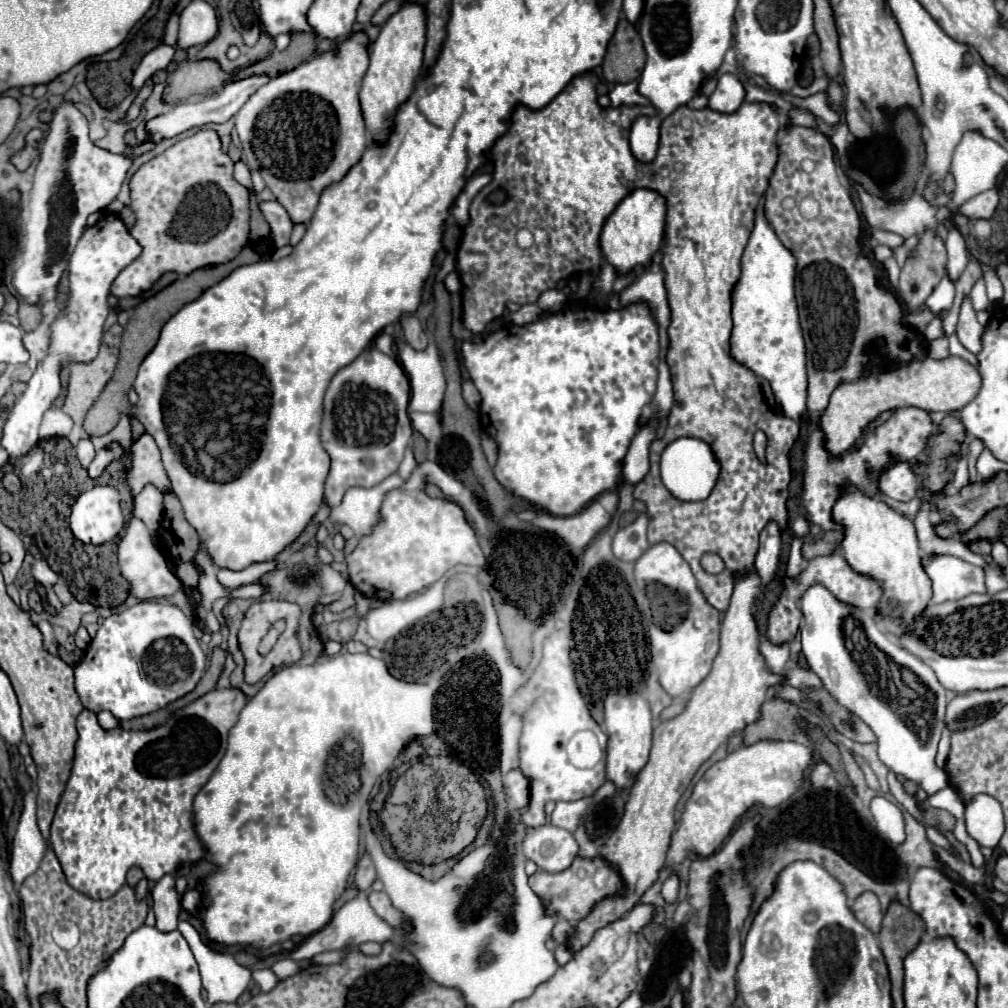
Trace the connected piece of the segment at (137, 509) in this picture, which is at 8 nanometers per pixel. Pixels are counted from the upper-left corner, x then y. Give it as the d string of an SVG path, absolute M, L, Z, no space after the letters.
M148 484L134 498L134 516L138 516L152 532L156 532L160 526L160 520L162 520L162 512L164 512L162 494L152 484Z

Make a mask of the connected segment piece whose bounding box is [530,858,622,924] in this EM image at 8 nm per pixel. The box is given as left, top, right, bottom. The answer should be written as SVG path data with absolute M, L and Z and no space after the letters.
M576 858L568 870L562 870L556 874L538 870L534 876L530 876L530 886L536 894L540 894L546 900L550 912L558 912L570 924L580 922L592 910L592 906L598 900L602 900L604 896L622 892L622 880L620 880L618 872L602 858L596 858L596 860Z

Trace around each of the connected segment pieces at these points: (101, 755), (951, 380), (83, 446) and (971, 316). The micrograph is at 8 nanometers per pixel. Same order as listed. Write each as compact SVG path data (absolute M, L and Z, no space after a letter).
M216 688L208 694L204 694L202 698L190 702L188 706L176 710L172 714L172 718L154 728L154 730L148 730L148 732L132 732L132 730L124 730L124 728L114 728L114 730L104 730L100 728L98 720L96 720L96 714L90 712L90 710L82 710L80 716L78 716L78 744L76 744L76 756L74 756L74 764L72 764L72 776L66 784L66 792L62 794L62 800L58 804L58 810L56 810L56 816L54 816L54 822L52 822L52 830L50 830L50 842L52 842L52 850L56 852L60 864L62 864L62 870L66 874L66 880L72 888L76 888L78 892L98 900L98 898L110 898L112 894L116 894L124 882L126 882L126 872L132 868L132 866L140 866L146 874L148 880L158 880L162 878L164 874L172 874L178 870L178 866L186 860L190 860L190 854L192 854L192 846L198 846L198 836L196 836L196 830L194 830L194 822L192 822L192 802L194 802L194 796L200 792L200 788L204 786L204 782L208 782L208 778L214 774L216 766L220 764L220 758L224 756L226 752L226 740L228 740L228 730L236 724L238 720L238 714L240 710L248 704L248 696L244 692L240 692L238 688Z
M948 356L944 360L924 358L922 362L912 362L892 372L868 374L858 382L842 384L834 390L826 412L822 414L822 430L826 436L826 448L830 454L838 456L850 450L852 442L864 434L864 426L878 418L882 412L896 408L920 408L926 412L960 412L980 390L980 374L976 366Z
M82 440L82 442L76 446L76 450L78 450L78 458L80 458L82 466L86 466L86 468L88 468L88 464L92 462L92 458L96 456L92 442L90 442L90 440Z
M966 298L962 302L962 310L960 310L960 318L958 318L958 326L956 326L956 334L958 340L962 342L962 346L966 350L970 350L972 354L980 352L980 336L984 332L984 326L976 320L976 312L970 304L970 298Z

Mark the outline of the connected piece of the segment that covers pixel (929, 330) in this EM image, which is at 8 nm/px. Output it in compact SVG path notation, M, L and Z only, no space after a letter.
M936 316L936 318L926 326L926 330L924 330L922 334L924 334L924 338L926 338L928 342L932 342L932 340L936 340L936 338L942 338L942 336L944 336L944 330L942 330L942 318Z

